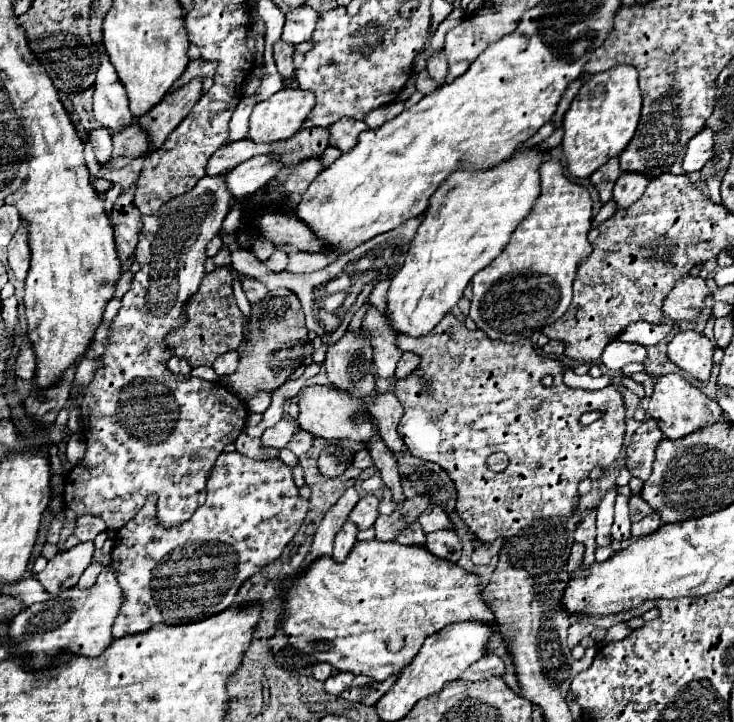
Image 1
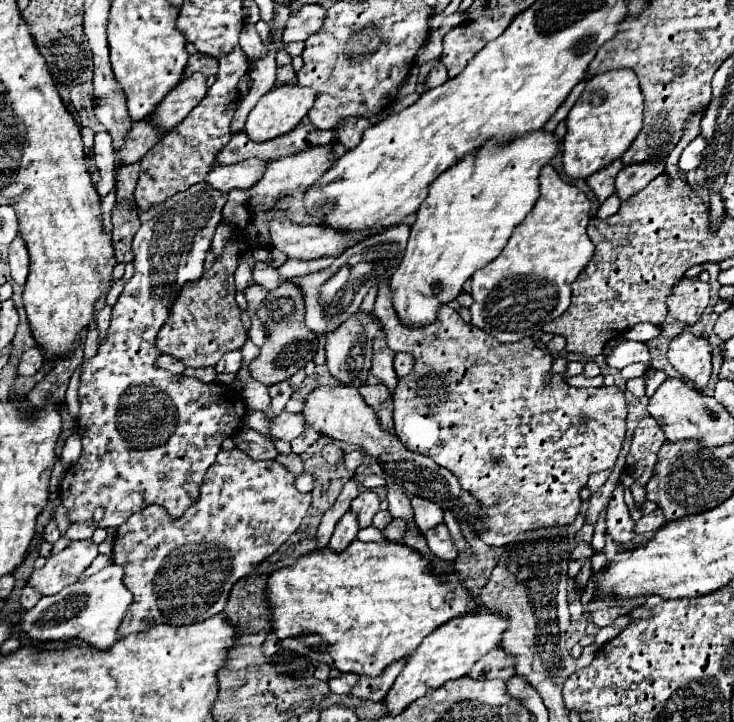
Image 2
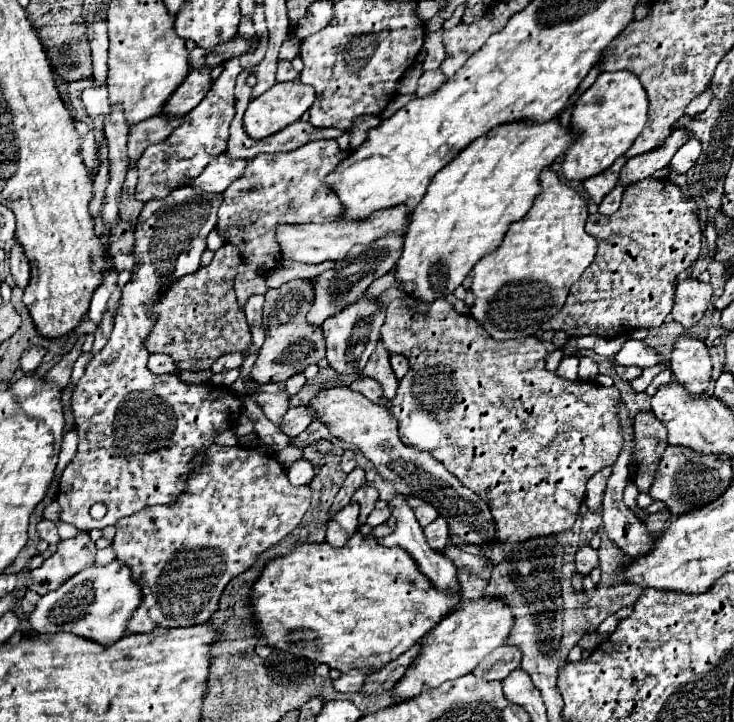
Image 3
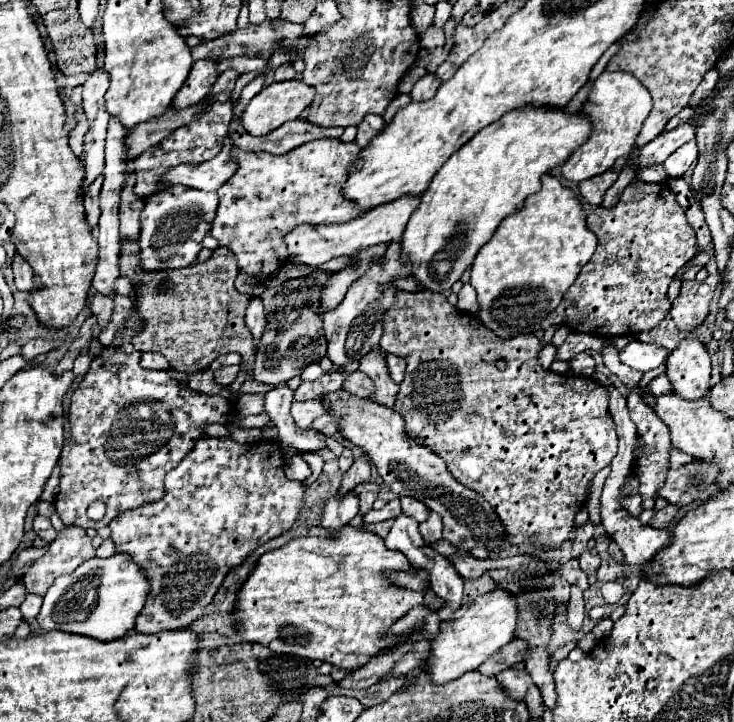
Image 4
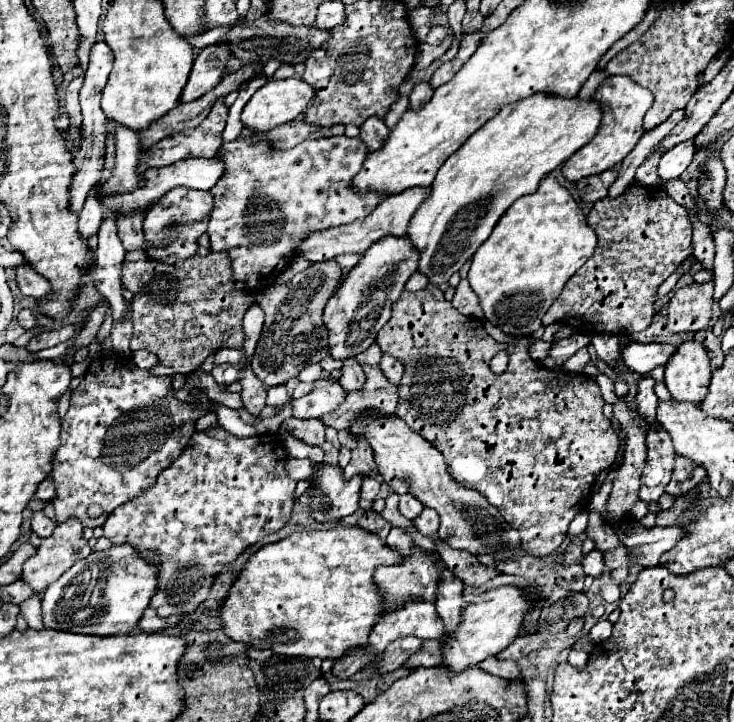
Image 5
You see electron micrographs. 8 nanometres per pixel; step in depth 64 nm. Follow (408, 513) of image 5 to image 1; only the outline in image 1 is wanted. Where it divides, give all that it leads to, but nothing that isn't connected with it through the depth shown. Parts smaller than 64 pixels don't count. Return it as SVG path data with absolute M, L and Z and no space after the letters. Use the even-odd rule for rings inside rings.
M432 504L432 508L428 508L428 512L422 512L418 516L418 522L422 524L422 530L428 534L428 532L432 532L432 528L448 528L450 518L446 516L442 506Z

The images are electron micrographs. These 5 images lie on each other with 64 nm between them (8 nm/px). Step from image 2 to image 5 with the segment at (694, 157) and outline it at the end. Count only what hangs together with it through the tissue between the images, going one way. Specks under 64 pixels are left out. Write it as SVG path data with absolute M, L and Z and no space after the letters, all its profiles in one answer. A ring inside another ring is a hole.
M686 140L684 144L678 144L676 148L668 150L662 158L660 158L660 164L658 164L658 176L662 180L674 180L678 178L686 168L688 164L692 162L692 156L694 156L696 148L692 144L692 140Z

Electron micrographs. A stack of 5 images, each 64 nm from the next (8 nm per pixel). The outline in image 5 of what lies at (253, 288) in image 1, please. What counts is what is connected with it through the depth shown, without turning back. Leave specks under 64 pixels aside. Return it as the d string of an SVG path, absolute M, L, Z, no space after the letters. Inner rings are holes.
M252 304L244 316L244 354L246 354L246 360L252 358L254 354L254 346L260 338L260 332L262 332L262 324L264 324L264 312L260 306Z

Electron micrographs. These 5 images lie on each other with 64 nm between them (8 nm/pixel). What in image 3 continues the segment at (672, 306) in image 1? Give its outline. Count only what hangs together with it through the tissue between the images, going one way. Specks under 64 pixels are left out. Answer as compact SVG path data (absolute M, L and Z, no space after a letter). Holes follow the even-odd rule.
M688 278L678 282L672 318L680 322L684 328L692 328L704 316L708 302L712 298L714 288L712 282L698 282L696 278Z

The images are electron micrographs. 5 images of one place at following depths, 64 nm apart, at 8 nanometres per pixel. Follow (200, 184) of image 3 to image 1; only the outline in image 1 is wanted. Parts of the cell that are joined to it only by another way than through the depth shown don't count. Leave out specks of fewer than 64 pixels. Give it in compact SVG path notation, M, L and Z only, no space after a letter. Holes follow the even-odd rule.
M256 156L228 170L224 184L234 196L246 198L262 188L268 180L272 180L278 174L280 166L282 164L276 160L276 156Z

